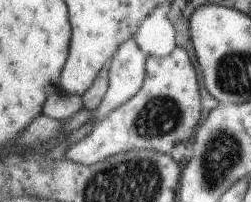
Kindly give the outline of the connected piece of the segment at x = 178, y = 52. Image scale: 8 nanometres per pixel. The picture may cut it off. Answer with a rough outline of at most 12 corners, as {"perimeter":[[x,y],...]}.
{"perimeter":[[188,50],[149,56],[140,91],[61,157],[94,165],[192,139],[202,95]]}

